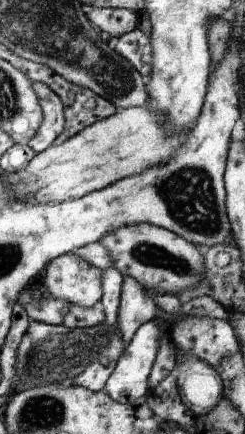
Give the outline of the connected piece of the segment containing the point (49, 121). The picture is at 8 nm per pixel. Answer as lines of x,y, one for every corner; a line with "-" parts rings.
42,82
34,83
34,91
40,98
43,121
38,133
28,140
28,144
38,153
52,146
54,140
65,131
65,127
62,121
61,97
49,85

